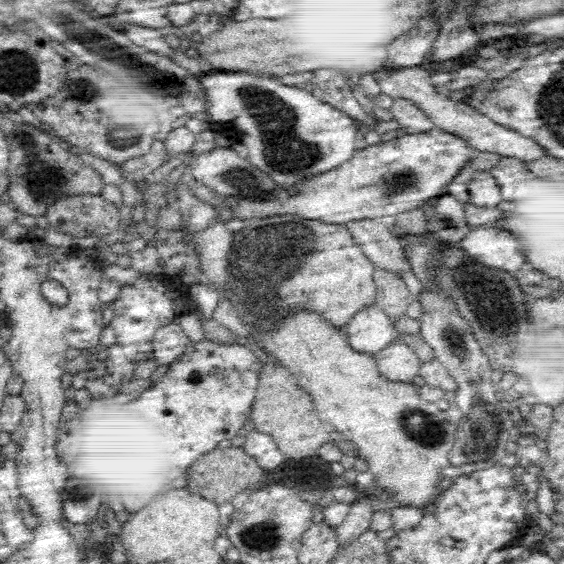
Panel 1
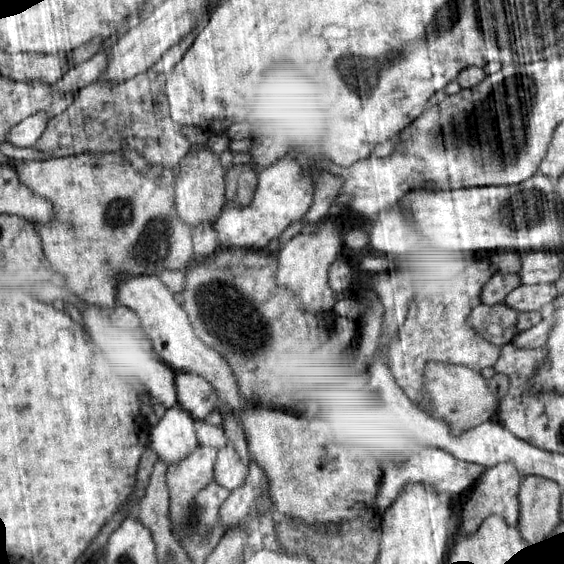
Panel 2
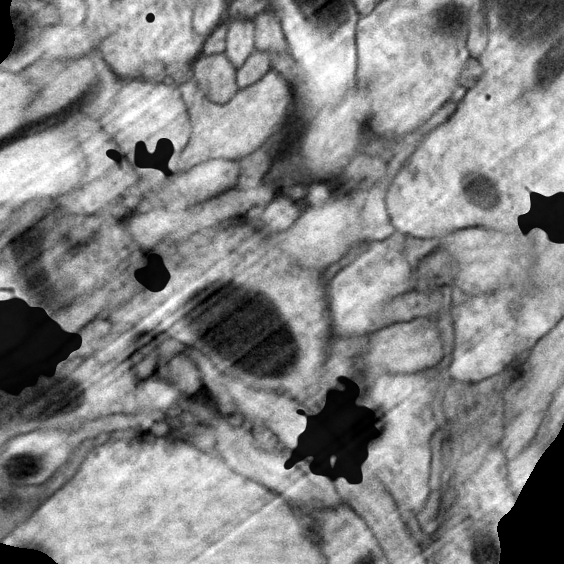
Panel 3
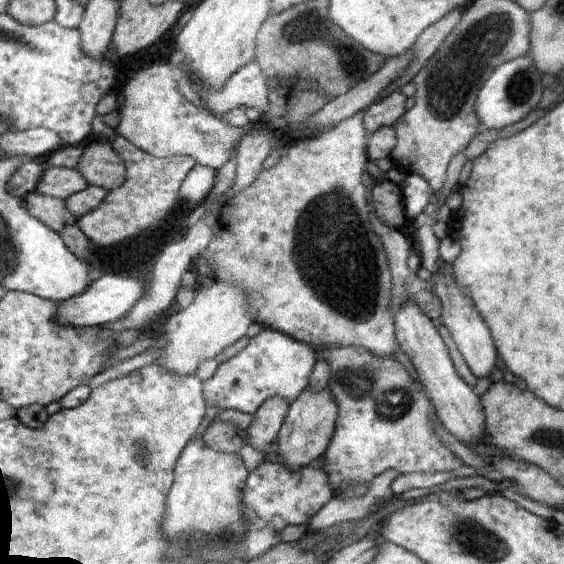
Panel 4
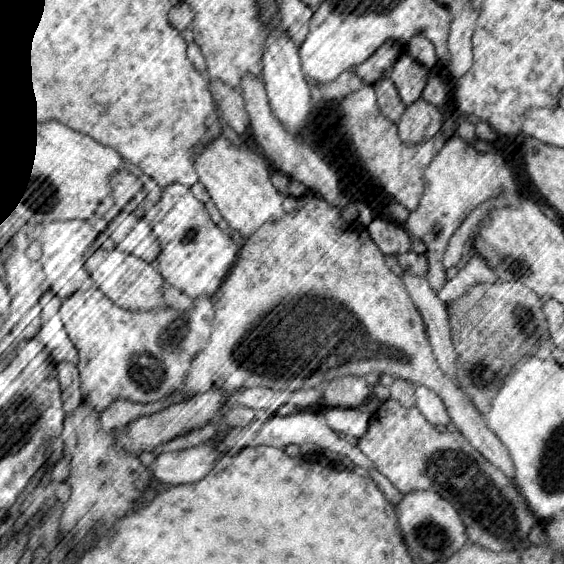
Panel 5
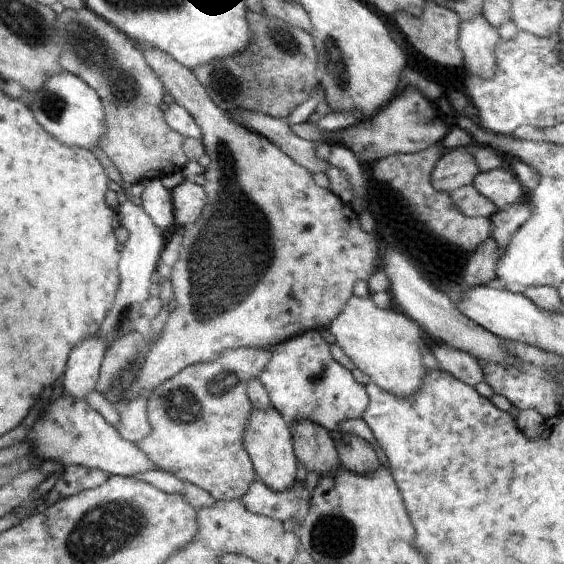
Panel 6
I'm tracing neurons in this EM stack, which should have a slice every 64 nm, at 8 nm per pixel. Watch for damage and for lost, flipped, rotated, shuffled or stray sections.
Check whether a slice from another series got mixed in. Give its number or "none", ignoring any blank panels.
1

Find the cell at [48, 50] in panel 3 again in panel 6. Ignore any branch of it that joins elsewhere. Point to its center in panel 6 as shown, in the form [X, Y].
[476, 38]

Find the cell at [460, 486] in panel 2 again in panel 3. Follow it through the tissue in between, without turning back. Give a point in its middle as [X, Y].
[110, 176]

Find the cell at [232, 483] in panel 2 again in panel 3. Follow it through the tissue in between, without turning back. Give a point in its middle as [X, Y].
[116, 347]

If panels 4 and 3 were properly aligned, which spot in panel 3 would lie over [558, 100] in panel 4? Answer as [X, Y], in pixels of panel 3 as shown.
[35, 503]

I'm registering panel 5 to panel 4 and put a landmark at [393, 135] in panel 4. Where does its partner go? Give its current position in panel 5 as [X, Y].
[412, 412]

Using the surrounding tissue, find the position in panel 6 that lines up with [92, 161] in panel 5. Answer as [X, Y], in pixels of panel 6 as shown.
[375, 487]

